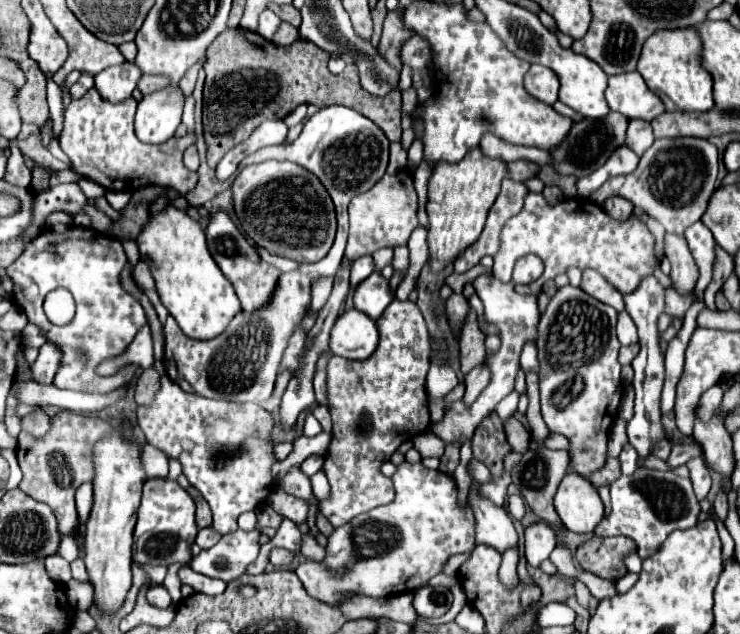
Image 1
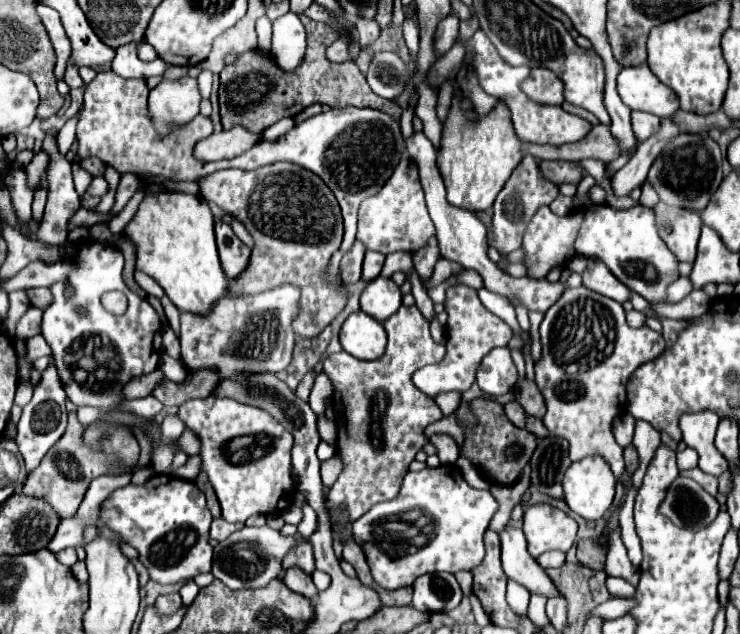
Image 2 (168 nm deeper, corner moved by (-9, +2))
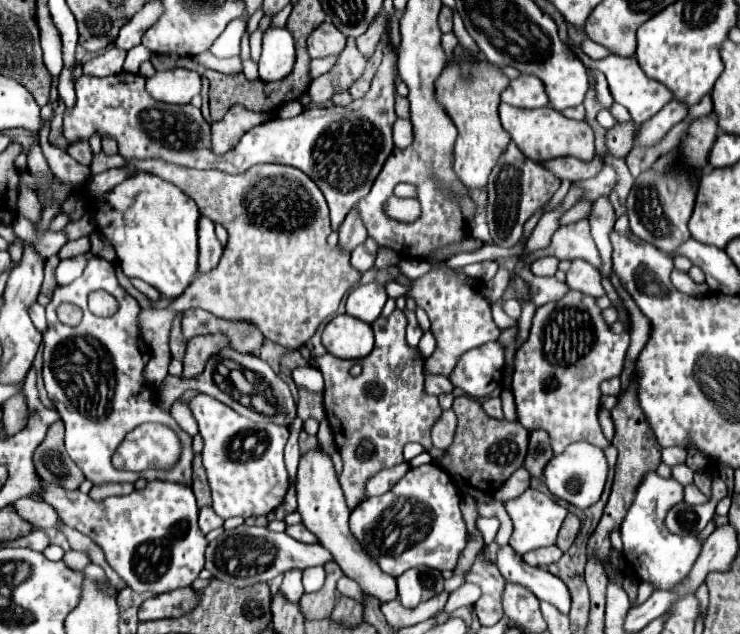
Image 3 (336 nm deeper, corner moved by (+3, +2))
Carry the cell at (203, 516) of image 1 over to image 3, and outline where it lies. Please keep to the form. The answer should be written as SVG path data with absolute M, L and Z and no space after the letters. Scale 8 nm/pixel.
M196 454L194 458L194 480L192 480L192 490L196 494L196 500L198 500L198 506L211 505L211 492L206 480L206 472L204 472L204 466L202 466L202 458L200 454Z

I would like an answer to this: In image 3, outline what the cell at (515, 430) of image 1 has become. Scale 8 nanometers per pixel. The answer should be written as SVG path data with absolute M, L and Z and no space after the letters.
M490 398L490 400L484 400L482 402L482 408L484 408L484 412L488 414L488 416L492 416L492 418L504 418L502 416L502 406L500 406L500 398Z

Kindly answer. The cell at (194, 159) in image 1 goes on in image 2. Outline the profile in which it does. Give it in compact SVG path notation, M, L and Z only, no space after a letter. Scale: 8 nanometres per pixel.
M232 128L230 132L210 134L208 138L200 140L194 148L194 156L202 162L214 162L224 158L236 158L250 150L256 142L256 134L244 130L244 128Z

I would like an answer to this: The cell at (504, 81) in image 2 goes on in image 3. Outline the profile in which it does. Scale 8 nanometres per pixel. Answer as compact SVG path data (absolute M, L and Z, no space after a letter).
M500 104L500 120L504 130L520 148L520 152L524 152L524 156L528 156L534 162L546 162L550 158L562 158L562 156L574 156L588 162L596 154L592 128L584 120L582 122L570 120L562 112L550 106L536 108L536 110L520 110L508 104Z

